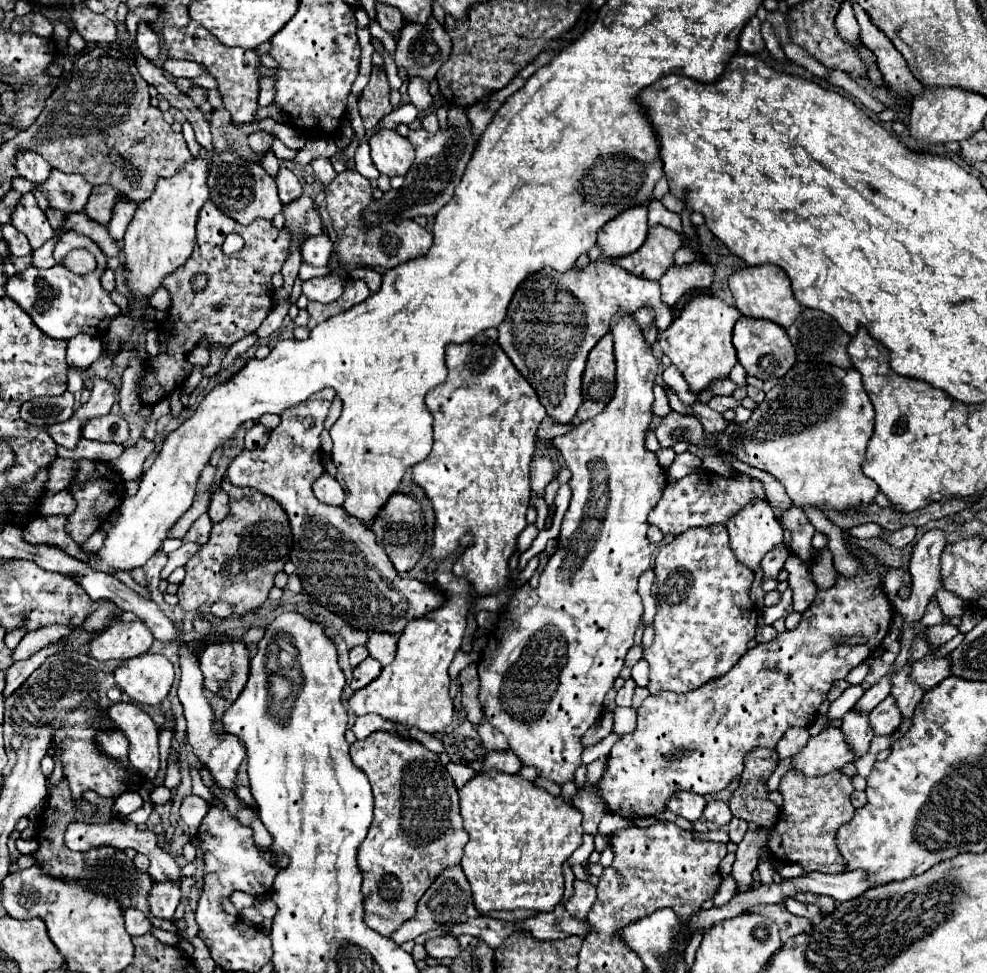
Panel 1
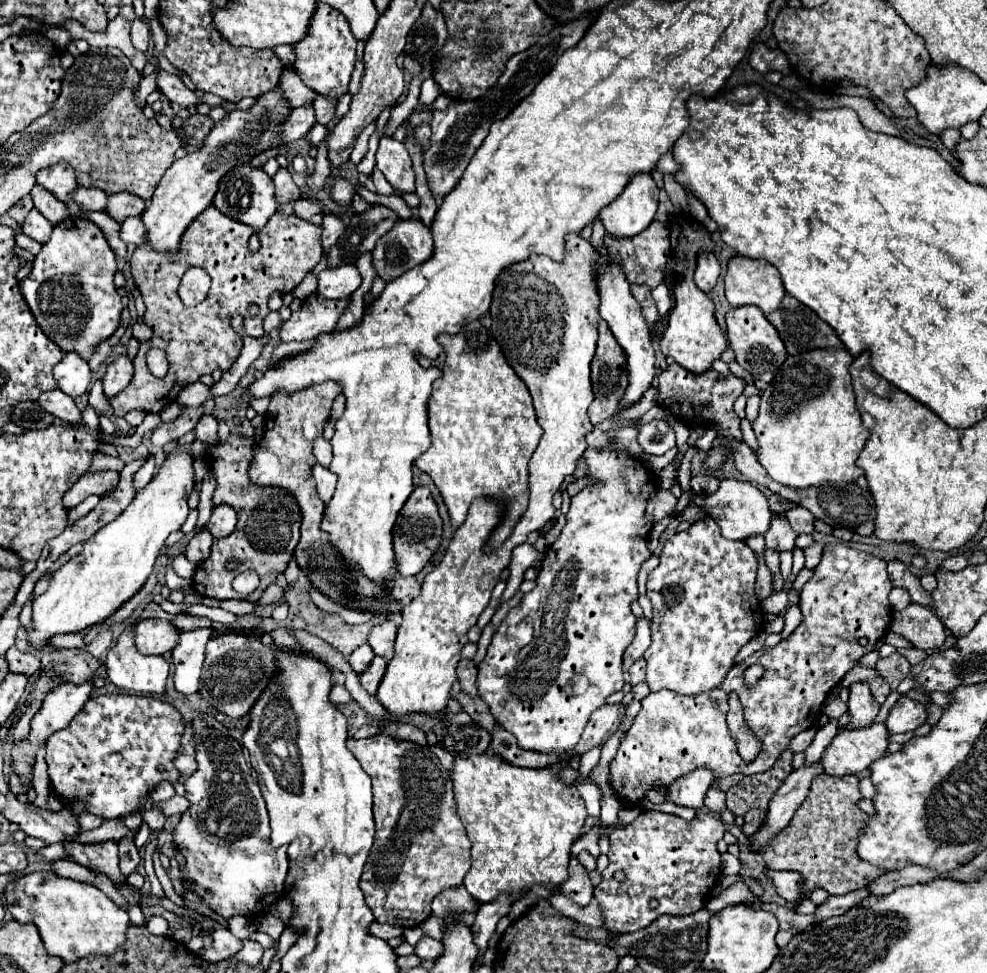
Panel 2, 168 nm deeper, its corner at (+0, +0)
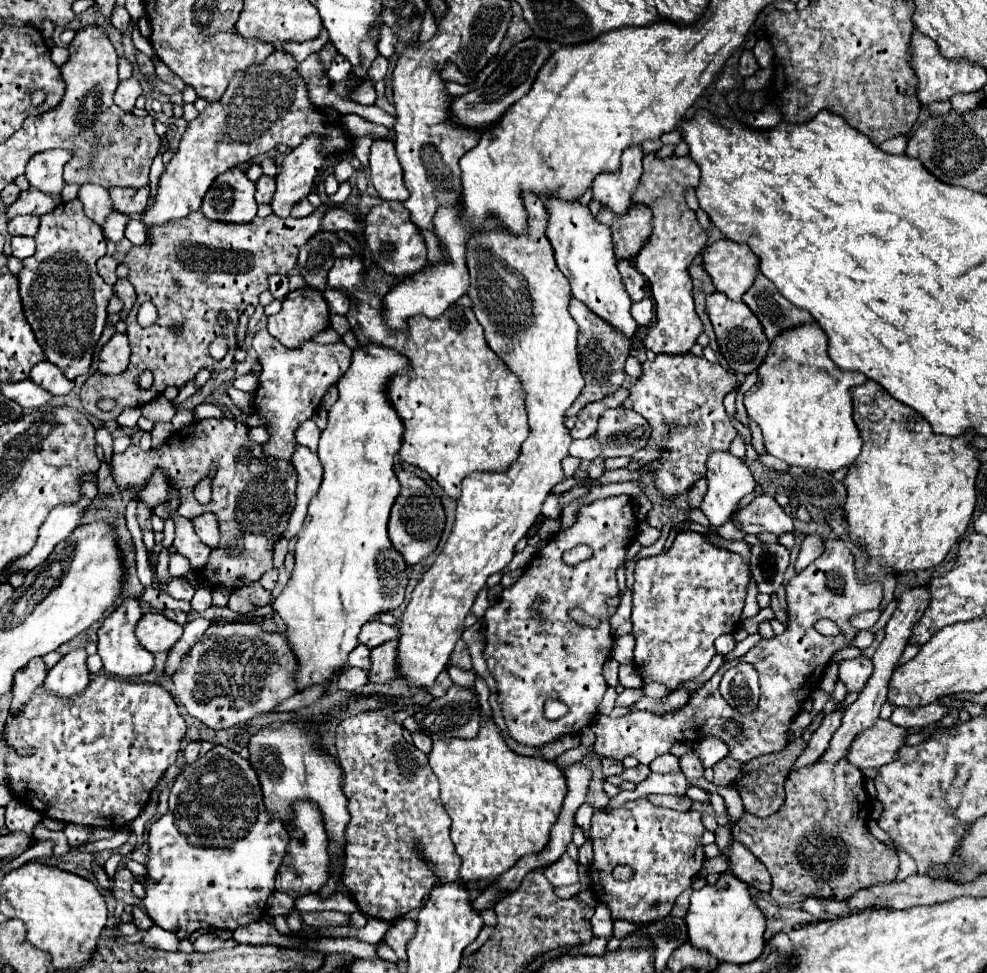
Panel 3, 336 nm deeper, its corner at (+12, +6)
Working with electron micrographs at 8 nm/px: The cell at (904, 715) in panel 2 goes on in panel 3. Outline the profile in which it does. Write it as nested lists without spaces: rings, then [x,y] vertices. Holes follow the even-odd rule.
[[[934,702],[924,708],[894,708],[890,722],[904,728],[924,728],[942,720],[946,714],[948,714],[948,706]]]

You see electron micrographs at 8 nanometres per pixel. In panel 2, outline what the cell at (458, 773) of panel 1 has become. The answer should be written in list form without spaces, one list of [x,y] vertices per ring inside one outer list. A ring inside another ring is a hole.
[[[440,745],[432,746],[430,749],[434,754],[436,754],[446,770],[452,770],[452,766],[454,766],[454,756],[452,756],[450,752],[444,750]]]

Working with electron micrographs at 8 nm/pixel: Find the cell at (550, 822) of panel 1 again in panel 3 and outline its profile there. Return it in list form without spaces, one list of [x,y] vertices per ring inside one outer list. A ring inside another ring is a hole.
[[[490,718],[482,722],[478,736],[472,740],[436,740],[432,744],[432,754],[428,754],[428,760],[440,780],[444,808],[452,818],[450,836],[458,856],[462,858],[462,882],[496,878],[510,870],[522,856],[544,850],[550,838],[550,828],[560,814],[568,790],[564,774],[554,762],[536,756],[516,756],[516,752],[510,752],[508,744],[504,744],[500,728]]]

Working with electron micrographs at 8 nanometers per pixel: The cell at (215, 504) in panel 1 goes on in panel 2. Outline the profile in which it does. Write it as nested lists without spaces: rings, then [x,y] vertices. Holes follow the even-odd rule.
[[[220,504],[220,506],[212,508],[212,516],[210,516],[206,528],[210,530],[210,534],[214,538],[224,538],[224,536],[232,534],[234,526],[236,526],[236,512],[232,510],[232,506]]]

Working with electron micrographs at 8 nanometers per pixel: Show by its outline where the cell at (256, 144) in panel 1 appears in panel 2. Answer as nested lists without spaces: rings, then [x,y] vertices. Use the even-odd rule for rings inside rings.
[[[312,104],[294,108],[292,114],[290,114],[290,118],[288,118],[288,122],[284,122],[284,126],[280,128],[282,142],[292,144],[292,142],[300,140],[302,136],[308,134],[308,130],[314,126],[314,122],[316,122],[316,118],[314,118]]]

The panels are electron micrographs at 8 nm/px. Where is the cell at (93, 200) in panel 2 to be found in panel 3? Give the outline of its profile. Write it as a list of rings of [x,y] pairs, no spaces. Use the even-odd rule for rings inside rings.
[[[82,184],[78,196],[80,196],[82,204],[84,204],[86,216],[90,220],[94,220],[102,228],[104,222],[106,222],[106,216],[114,212],[108,190],[98,186],[98,184]]]

